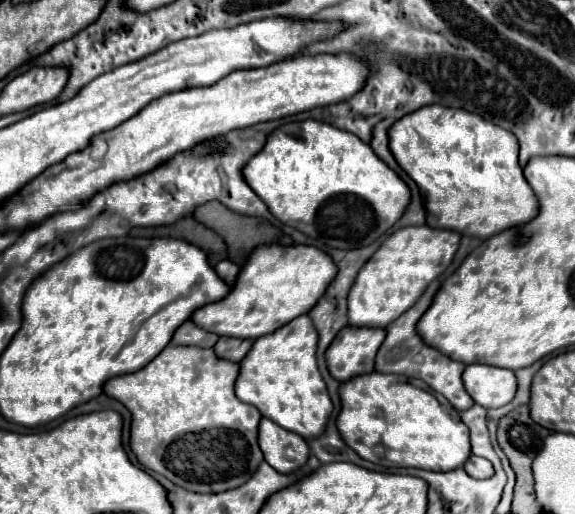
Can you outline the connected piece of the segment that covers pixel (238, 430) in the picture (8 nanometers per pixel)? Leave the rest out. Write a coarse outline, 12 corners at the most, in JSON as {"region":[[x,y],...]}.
{"region":[[167,345],[103,393],[131,451],[175,485],[221,493],[263,461],[239,365]]}

